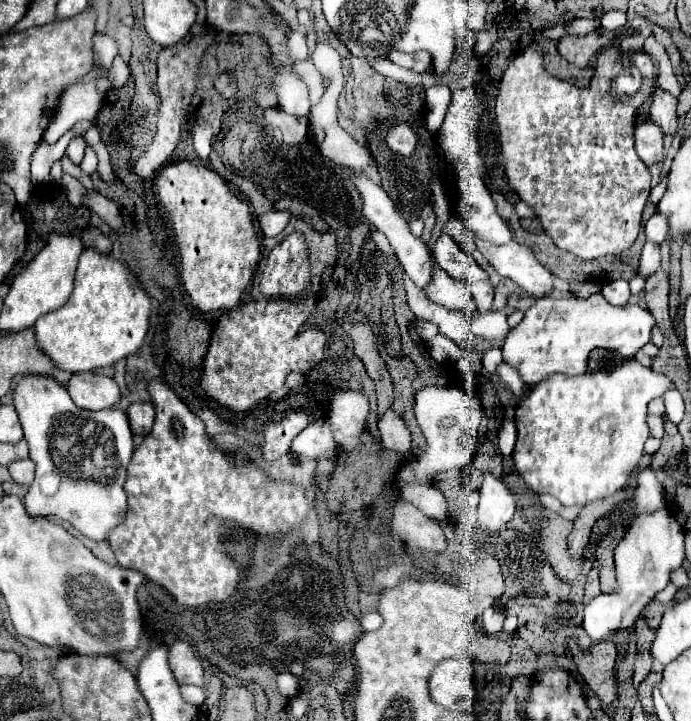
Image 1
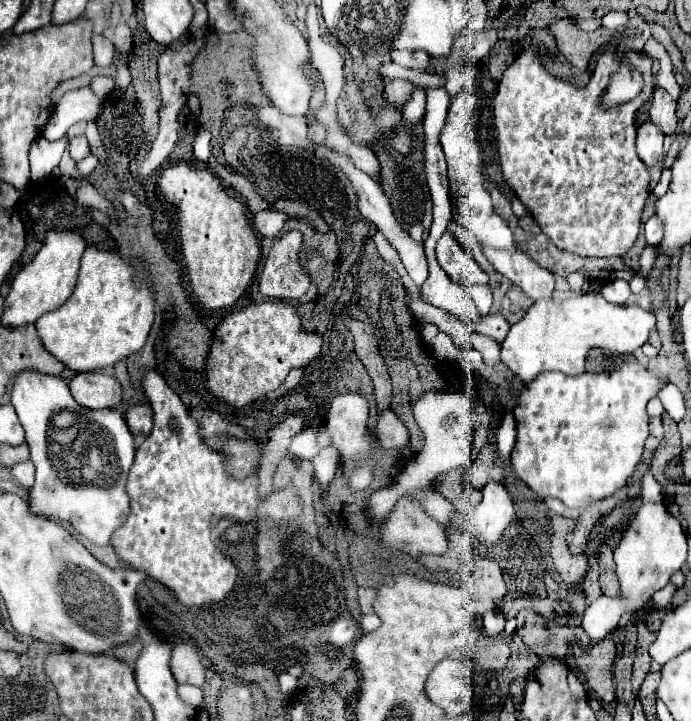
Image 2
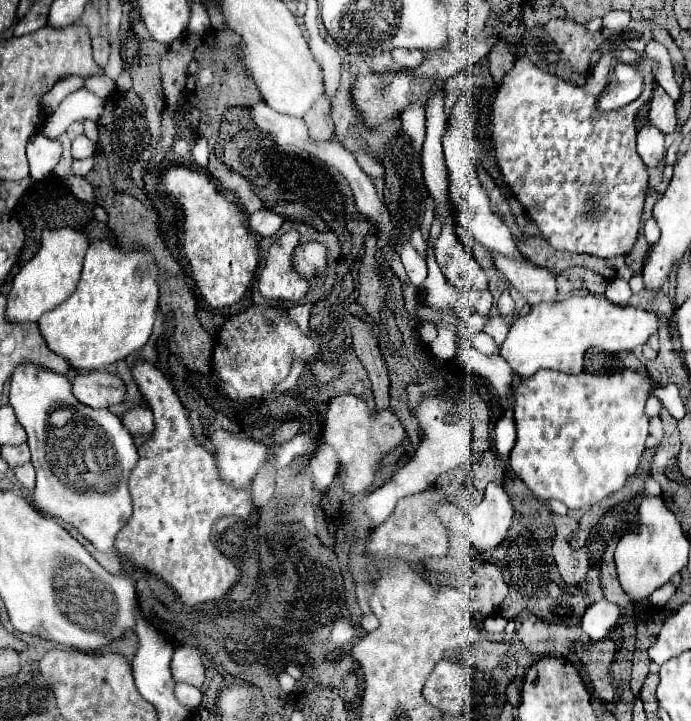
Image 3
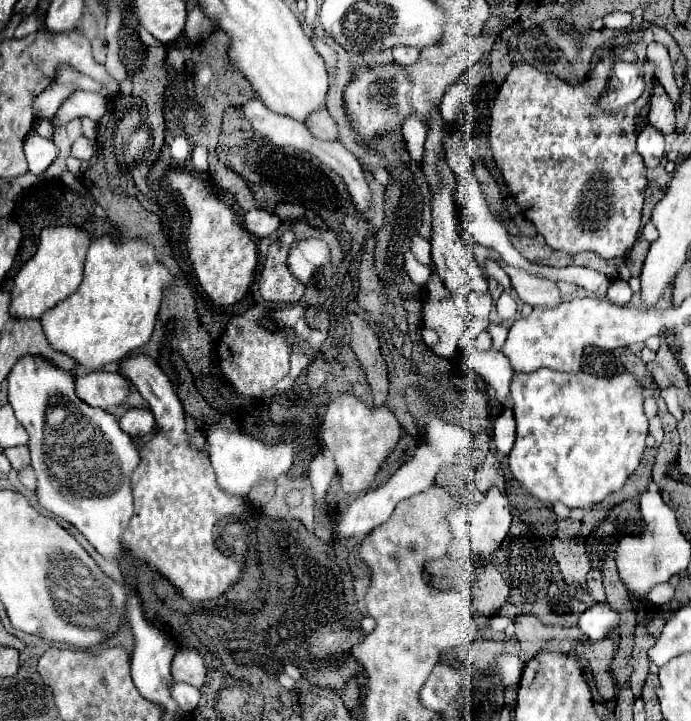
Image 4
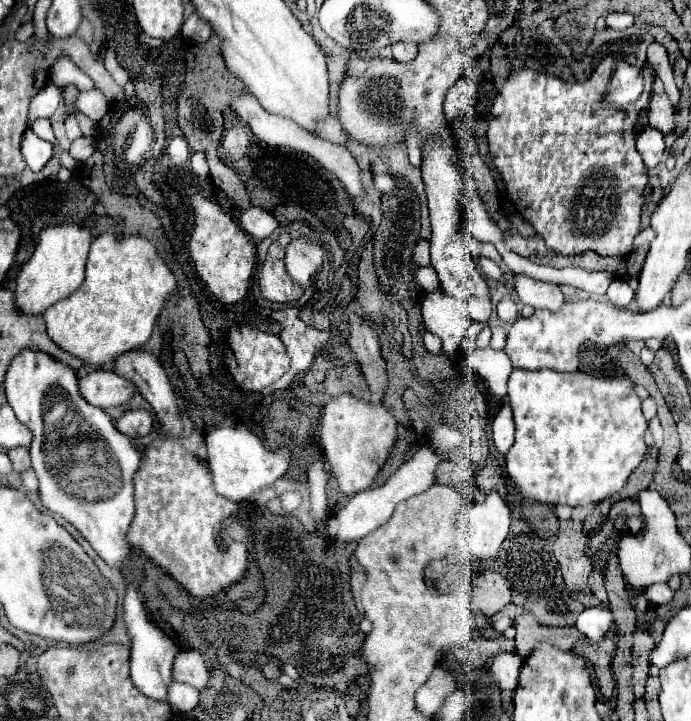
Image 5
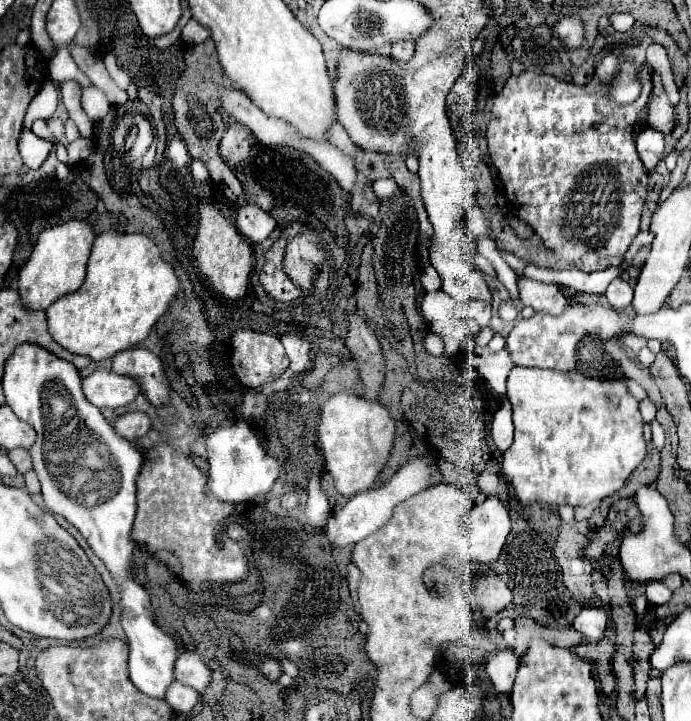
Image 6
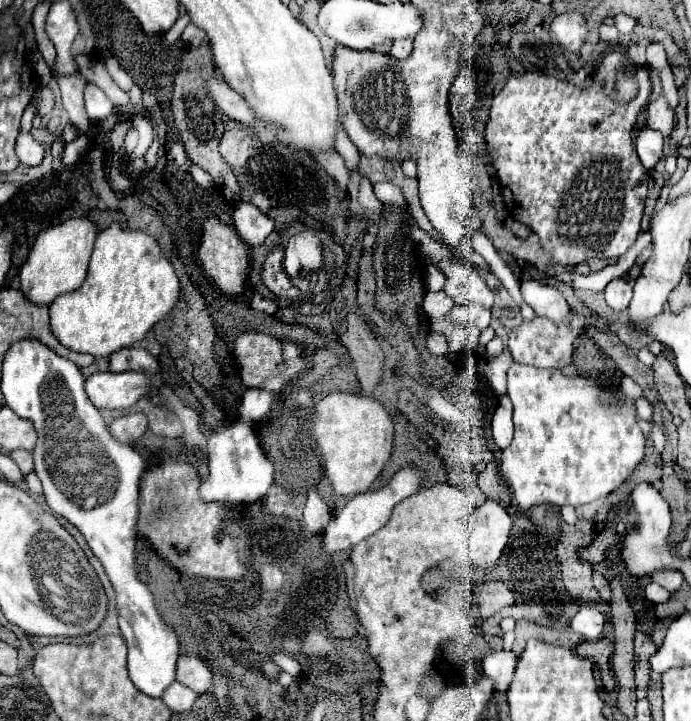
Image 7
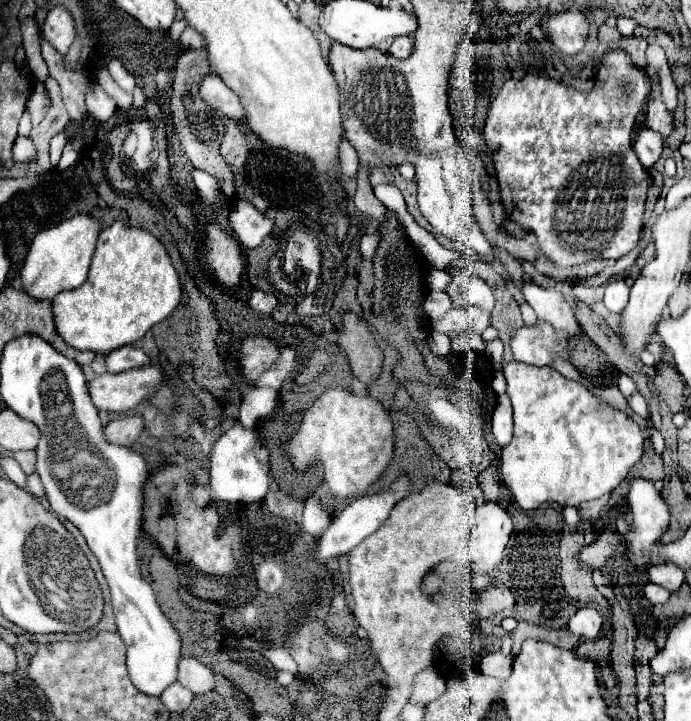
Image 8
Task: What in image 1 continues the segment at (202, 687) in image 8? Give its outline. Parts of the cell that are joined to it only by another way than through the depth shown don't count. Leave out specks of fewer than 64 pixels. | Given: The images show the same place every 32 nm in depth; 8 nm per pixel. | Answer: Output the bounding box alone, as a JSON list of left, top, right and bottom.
[170,640,204,686]

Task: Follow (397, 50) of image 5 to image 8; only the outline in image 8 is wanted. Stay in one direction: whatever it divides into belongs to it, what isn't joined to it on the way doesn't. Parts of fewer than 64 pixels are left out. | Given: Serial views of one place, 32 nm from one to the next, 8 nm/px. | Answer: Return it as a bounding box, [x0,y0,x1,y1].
[390,36,412,60]

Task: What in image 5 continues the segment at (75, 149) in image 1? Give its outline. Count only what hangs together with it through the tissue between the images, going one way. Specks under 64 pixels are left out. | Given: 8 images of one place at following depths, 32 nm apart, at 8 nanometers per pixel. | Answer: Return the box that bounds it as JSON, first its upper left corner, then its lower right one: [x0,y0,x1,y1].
[70,138,96,160]

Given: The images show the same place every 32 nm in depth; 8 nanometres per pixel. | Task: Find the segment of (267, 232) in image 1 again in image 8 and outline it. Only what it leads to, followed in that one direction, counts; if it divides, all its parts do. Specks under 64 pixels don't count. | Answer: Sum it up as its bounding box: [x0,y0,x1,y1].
[228,200,272,248]

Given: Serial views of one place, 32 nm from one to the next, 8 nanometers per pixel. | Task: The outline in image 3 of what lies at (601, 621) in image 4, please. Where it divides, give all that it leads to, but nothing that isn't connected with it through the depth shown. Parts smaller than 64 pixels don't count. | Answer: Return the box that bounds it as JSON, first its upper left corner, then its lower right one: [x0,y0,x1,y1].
[582,600,622,642]

